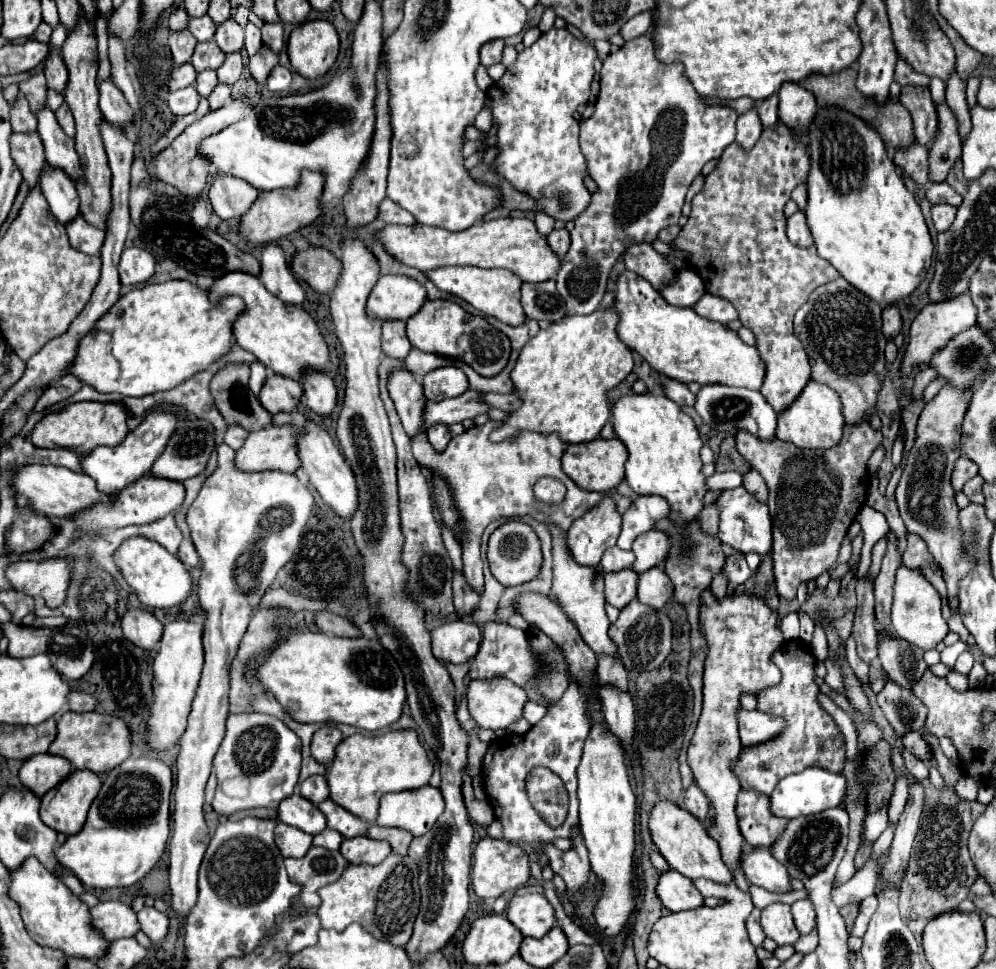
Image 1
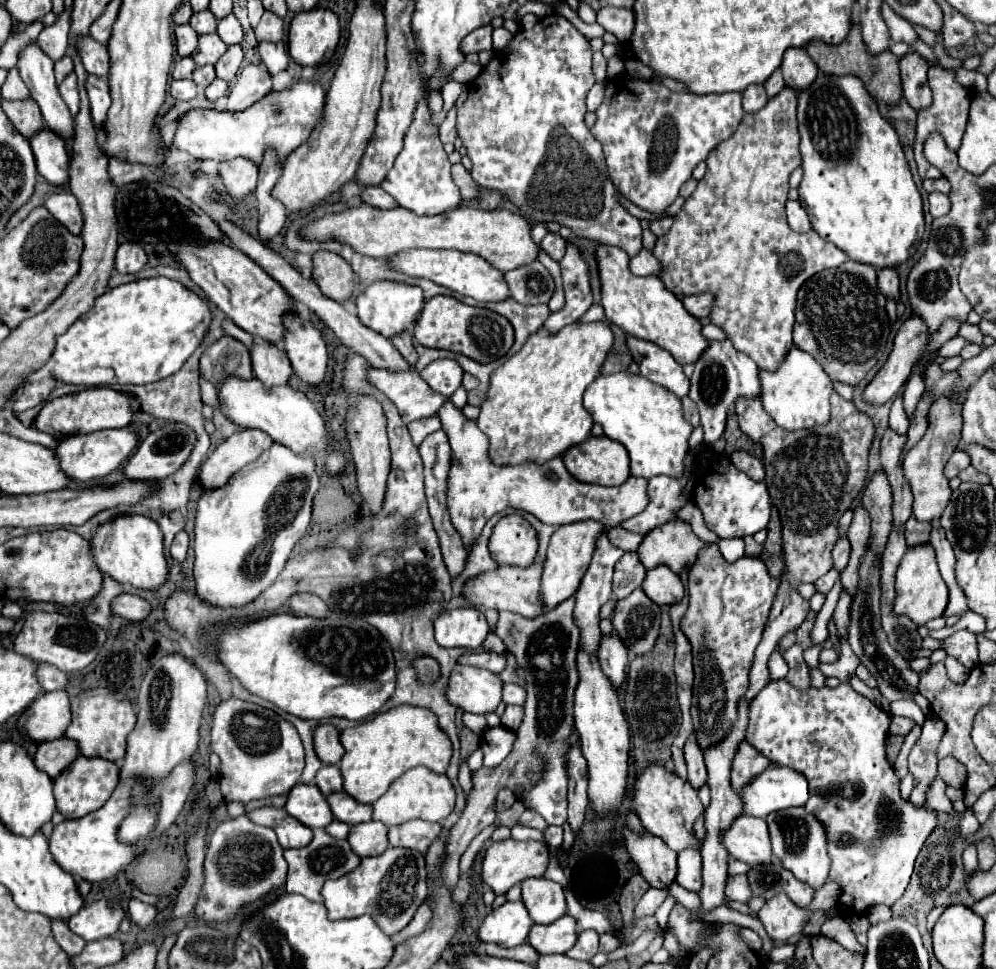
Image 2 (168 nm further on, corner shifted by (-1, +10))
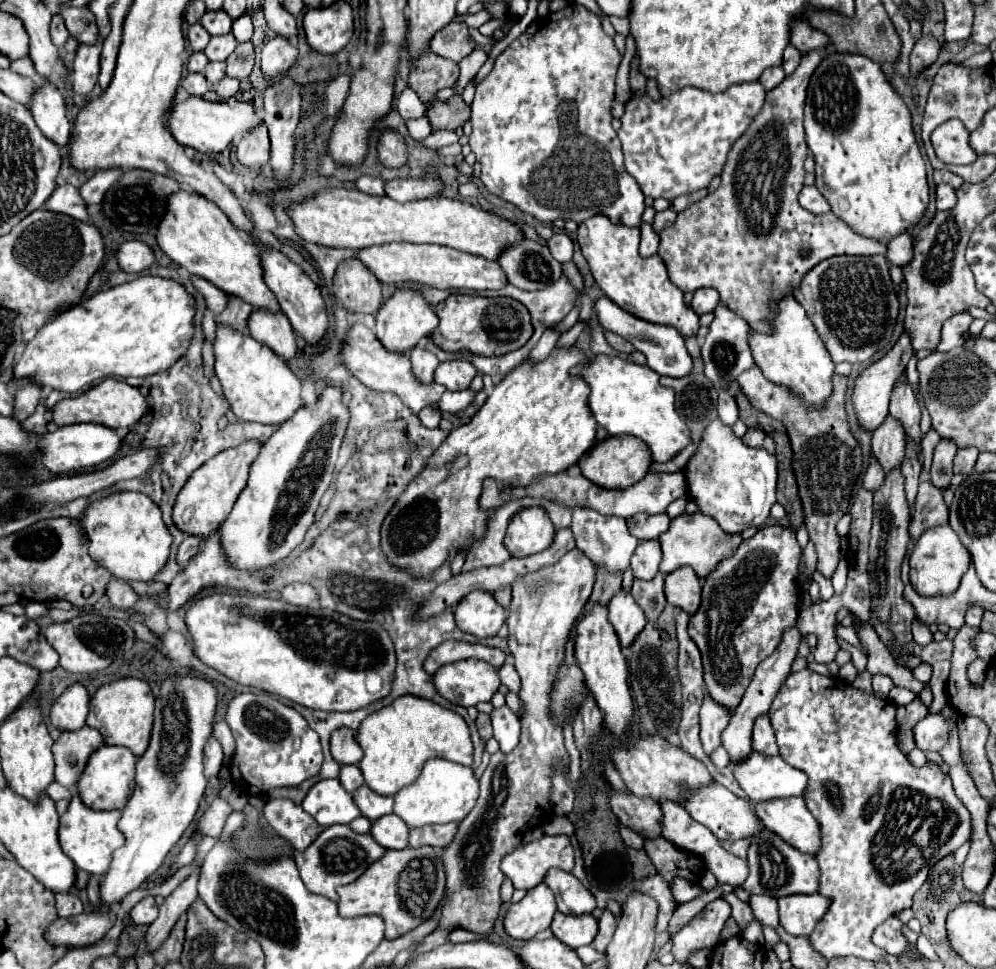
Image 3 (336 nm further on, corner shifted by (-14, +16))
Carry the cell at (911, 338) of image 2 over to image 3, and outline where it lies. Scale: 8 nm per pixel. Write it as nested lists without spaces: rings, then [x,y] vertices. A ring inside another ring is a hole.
[[[902,334],[898,338],[898,342],[890,348],[890,352],[886,352],[880,360],[876,360],[874,364],[870,364],[868,368],[864,368],[856,380],[854,380],[854,390],[852,390],[852,404],[854,404],[854,410],[856,410],[856,420],[858,420],[858,426],[864,428],[866,432],[872,432],[876,430],[882,420],[886,418],[888,414],[888,404],[890,404],[890,394],[892,394],[892,388],[896,384],[896,380],[900,378],[900,374],[904,372],[902,368],[906,368],[908,360],[912,358],[914,350],[910,346],[910,336],[908,334]]]

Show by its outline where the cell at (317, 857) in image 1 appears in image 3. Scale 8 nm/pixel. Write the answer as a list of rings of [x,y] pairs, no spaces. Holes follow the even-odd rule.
[[[330,826],[330,828],[324,828],[324,832],[304,852],[294,852],[292,856],[310,892],[316,892],[320,896],[326,896],[338,902],[336,888],[346,886],[356,878],[360,878],[372,862],[384,856],[384,852],[386,848],[382,848],[372,838],[372,834],[356,834],[354,830],[350,830],[350,826]]]

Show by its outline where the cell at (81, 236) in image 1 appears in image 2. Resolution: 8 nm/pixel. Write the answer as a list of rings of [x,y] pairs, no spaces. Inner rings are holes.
[[[59,192],[51,194],[45,202],[45,208],[71,232],[71,234],[81,234],[83,228],[83,214],[79,210],[79,202],[71,192]]]

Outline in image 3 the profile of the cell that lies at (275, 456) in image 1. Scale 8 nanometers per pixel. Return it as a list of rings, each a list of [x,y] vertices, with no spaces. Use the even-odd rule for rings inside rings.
[[[246,442],[238,448],[230,448],[226,452],[220,452],[218,456],[210,458],[190,480],[184,484],[182,492],[178,494],[178,500],[174,502],[174,524],[180,532],[188,536],[200,536],[206,538],[212,532],[216,532],[230,514],[238,494],[244,490],[248,480],[248,468],[252,460],[258,456],[260,444],[258,442]]]

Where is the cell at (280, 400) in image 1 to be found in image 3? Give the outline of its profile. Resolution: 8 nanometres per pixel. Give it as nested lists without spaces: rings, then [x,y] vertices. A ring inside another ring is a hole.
[[[260,308],[252,310],[248,318],[248,332],[258,342],[270,346],[284,360],[296,354],[294,330],[282,312],[262,312]]]

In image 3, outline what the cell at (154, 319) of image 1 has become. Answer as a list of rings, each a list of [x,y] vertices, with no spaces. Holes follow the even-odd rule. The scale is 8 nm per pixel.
[[[142,276],[132,282],[124,282],[114,288],[100,290],[90,298],[84,298],[70,310],[58,314],[46,326],[42,326],[32,340],[26,342],[24,352],[12,368],[14,380],[28,378],[32,384],[52,388],[58,392],[78,392],[88,384],[100,382],[108,376],[152,376],[168,370],[188,348],[194,334],[194,298],[174,280],[156,276]]]

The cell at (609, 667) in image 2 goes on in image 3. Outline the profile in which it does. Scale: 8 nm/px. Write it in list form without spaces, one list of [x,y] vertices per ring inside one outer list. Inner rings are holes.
[[[620,588],[620,592],[614,594],[612,600],[608,602],[608,610],[610,610],[610,622],[618,632],[622,648],[628,648],[638,636],[638,632],[646,626],[646,616],[642,608],[638,608],[630,592]]]

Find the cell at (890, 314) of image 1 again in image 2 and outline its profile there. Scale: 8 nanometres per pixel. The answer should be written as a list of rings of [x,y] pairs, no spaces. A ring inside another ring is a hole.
[[[883,268],[877,270],[877,280],[879,280],[879,290],[885,294],[887,300],[899,302],[900,280],[895,268]]]

